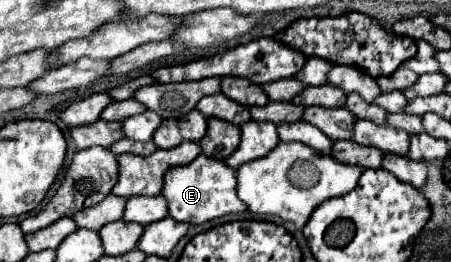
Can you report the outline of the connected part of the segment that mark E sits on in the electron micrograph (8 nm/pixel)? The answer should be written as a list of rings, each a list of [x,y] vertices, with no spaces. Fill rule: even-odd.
[[[198,155],[198,159],[194,159],[190,165],[166,171],[162,195],[168,201],[168,215],[190,225],[206,223],[228,213],[246,211],[246,205],[236,195],[236,171],[232,167],[226,167],[224,161],[210,159],[206,155]]]

